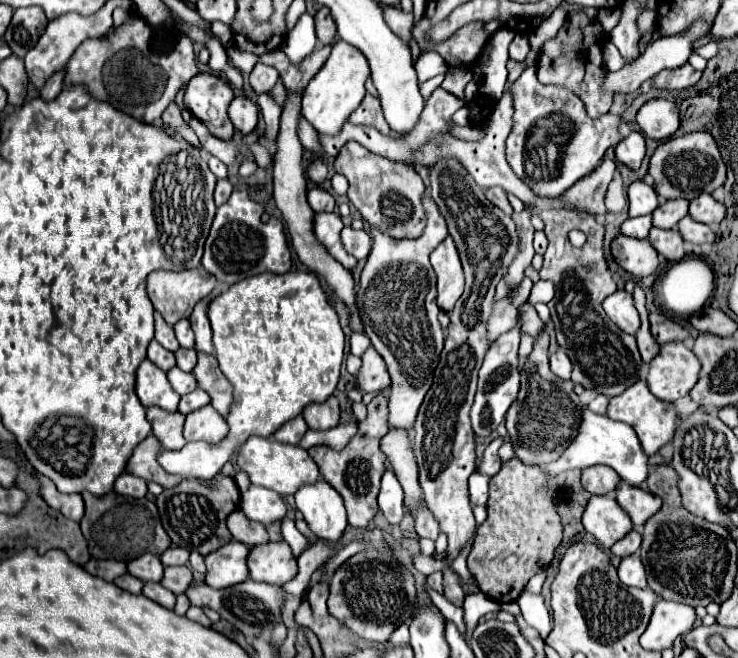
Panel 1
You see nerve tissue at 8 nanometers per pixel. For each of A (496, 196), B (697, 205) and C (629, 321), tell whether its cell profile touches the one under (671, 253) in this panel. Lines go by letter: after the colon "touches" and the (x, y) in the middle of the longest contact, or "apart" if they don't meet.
A: apart
B: apart
C: apart

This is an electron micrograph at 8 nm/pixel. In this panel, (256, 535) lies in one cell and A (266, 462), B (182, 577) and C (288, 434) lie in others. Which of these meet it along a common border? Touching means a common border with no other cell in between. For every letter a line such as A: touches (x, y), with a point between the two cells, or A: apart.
A: apart
B: apart
C: apart

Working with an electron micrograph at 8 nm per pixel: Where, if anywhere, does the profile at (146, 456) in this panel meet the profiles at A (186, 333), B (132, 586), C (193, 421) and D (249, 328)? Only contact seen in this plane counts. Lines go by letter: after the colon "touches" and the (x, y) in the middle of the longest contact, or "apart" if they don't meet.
A: apart
B: apart
C: apart
D: touches (164, 469)

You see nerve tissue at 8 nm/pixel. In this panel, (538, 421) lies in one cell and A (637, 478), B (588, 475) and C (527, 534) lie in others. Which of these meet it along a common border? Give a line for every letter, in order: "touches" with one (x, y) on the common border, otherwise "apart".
A: touches (576, 433)
B: apart
C: touches (528, 463)

